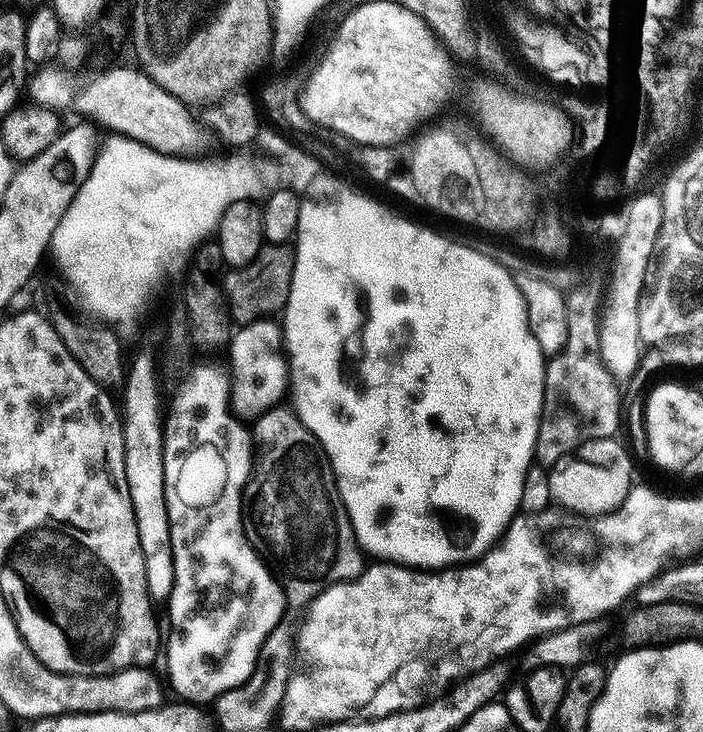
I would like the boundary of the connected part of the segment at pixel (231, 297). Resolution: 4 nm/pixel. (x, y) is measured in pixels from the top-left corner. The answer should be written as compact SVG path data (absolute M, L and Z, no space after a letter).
M268 242L245 268L225 271L222 293L227 314L237 325L275 317L283 309L290 294L293 259L293 249L287 243Z

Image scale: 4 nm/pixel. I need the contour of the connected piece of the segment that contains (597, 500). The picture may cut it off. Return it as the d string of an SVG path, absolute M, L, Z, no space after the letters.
M619 439L586 440L570 456L563 456L558 463L548 472L550 482L550 494L552 504L557 509L571 512L578 516L604 516L623 502L626 494L632 489L634 477L632 477L632 460L628 452L619 444Z

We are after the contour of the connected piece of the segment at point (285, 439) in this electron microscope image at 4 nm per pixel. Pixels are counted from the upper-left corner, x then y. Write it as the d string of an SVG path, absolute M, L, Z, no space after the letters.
M271 406L257 416L251 425L254 459L252 472L244 487L240 513L246 538L253 550L272 569L272 575L280 581L287 607L307 609L319 592L325 592L331 584L340 584L360 575L366 567L366 556L355 536L346 506L336 485L325 449L306 430L303 419L291 407Z

